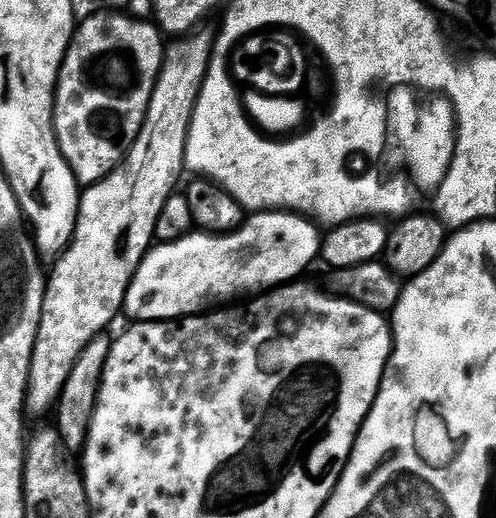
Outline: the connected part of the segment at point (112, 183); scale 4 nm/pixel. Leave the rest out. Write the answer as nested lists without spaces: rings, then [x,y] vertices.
[[[197,37],[194,41],[185,41],[189,39],[173,39],[168,42],[165,50],[165,59],[161,62],[161,73],[157,77],[157,86],[153,88],[153,94],[149,100],[149,111],[147,120],[143,123],[143,127],[137,136],[137,145],[125,154],[125,160],[96,185],[88,186],[81,193],[81,207],[77,211],[77,226],[73,232],[73,239],[69,242],[64,253],[56,258],[57,266],[53,269],[53,274],[49,273],[47,277],[47,284],[45,286],[45,297],[42,299],[42,318],[39,319],[39,327],[36,341],[31,348],[31,356],[29,358],[29,388],[25,390],[25,407],[30,414],[45,413],[56,406],[63,387],[67,383],[67,379],[71,375],[71,371],[75,367],[75,363],[79,359],[79,355],[83,351],[83,347],[87,347],[87,343],[91,343],[91,339],[95,339],[95,335],[106,332],[110,327],[109,324],[116,319],[117,313],[122,312],[125,304],[125,296],[129,290],[129,285],[133,281],[133,276],[136,275],[137,269],[141,266],[141,260],[145,258],[146,253],[149,252],[151,246],[154,244],[155,238],[153,232],[155,231],[155,223],[159,219],[159,211],[163,211],[163,207],[167,203],[167,199],[174,196],[177,185],[177,180],[181,177],[181,168],[186,168],[187,162],[185,160],[185,147],[189,143],[189,125],[193,121],[193,115],[197,112],[197,102],[201,95],[201,88],[205,82],[205,77],[209,73],[209,62],[211,54],[209,54],[209,41],[205,37]]]

